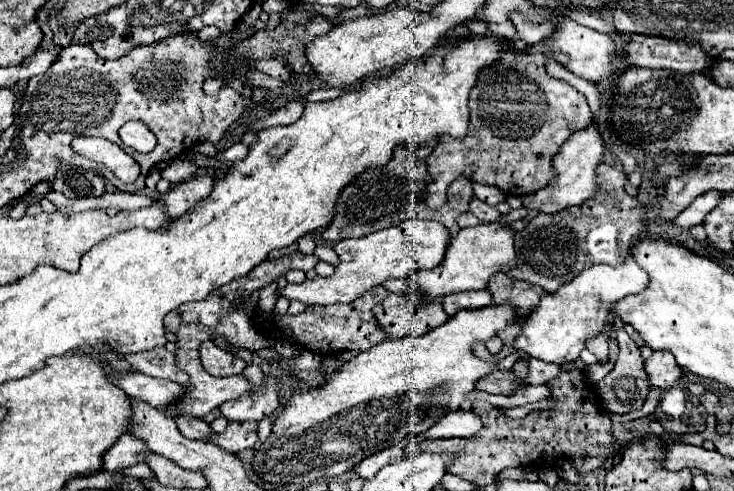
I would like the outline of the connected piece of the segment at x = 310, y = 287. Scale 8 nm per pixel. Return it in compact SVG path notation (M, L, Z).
M406 220L398 226L390 226L362 238L340 240L332 246L340 260L332 276L304 280L302 284L288 282L286 288L278 290L276 294L288 300L300 300L304 304L348 304L388 278L408 278L416 268L436 268L446 254L448 240L448 230L434 220Z

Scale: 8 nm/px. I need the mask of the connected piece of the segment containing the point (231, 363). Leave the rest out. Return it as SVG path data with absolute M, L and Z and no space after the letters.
M204 340L200 344L200 362L202 362L202 368L212 376L242 374L244 366L246 366L244 360L232 356L230 352L224 352L212 340Z

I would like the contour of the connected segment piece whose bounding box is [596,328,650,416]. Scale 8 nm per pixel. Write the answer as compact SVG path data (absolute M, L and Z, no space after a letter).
M624 328L618 330L618 346L620 346L620 352L618 352L618 358L614 362L614 368L596 386L598 386L598 396L600 396L600 400L606 402L608 412L622 416L622 414L628 414L628 412L634 412L634 410L642 408L644 398L650 392L650 386L648 386L648 376L644 372L644 360L640 356L640 348L626 334Z

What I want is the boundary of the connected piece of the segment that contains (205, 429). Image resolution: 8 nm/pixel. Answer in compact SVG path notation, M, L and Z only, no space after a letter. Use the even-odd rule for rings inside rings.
M182 414L182 416L176 416L174 418L180 432L186 436L186 438L206 438L208 432L212 432L212 428L200 420L200 418L194 418L194 416L188 416L188 414Z

